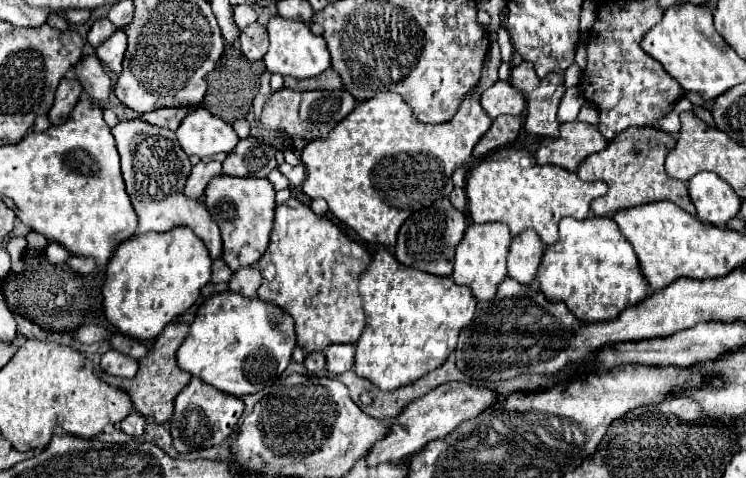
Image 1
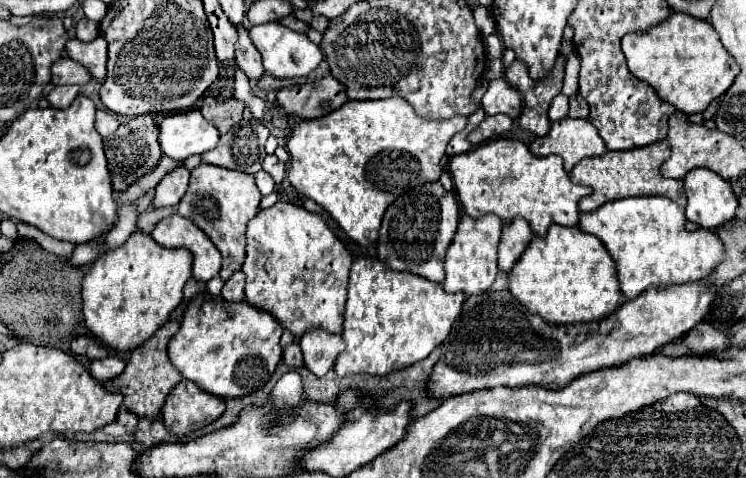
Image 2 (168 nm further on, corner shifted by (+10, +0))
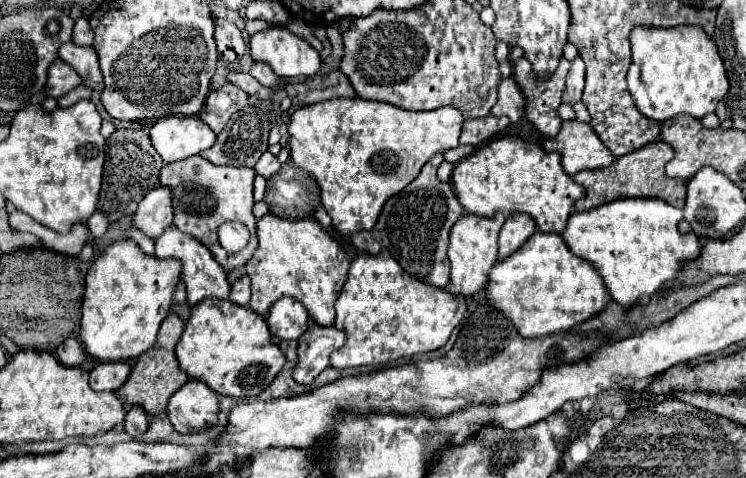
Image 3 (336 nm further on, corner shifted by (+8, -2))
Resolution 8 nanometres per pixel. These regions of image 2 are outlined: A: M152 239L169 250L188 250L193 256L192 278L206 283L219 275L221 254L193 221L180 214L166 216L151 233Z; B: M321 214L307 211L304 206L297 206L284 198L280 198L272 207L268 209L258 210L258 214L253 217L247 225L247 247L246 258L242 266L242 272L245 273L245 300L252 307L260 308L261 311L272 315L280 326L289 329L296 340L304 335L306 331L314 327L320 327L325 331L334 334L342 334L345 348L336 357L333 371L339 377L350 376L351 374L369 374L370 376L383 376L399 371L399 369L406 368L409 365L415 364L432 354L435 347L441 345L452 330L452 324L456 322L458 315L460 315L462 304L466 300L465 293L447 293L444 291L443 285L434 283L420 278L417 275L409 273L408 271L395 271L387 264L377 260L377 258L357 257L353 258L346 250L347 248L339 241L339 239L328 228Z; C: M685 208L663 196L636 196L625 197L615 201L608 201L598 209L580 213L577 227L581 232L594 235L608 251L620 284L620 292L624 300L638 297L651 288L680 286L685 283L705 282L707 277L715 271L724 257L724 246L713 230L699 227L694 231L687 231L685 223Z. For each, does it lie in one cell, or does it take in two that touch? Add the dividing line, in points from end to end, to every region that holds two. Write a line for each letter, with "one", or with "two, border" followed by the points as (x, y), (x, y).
A: one
B: two, border (353, 258), (348, 271), (341, 333)
C: one

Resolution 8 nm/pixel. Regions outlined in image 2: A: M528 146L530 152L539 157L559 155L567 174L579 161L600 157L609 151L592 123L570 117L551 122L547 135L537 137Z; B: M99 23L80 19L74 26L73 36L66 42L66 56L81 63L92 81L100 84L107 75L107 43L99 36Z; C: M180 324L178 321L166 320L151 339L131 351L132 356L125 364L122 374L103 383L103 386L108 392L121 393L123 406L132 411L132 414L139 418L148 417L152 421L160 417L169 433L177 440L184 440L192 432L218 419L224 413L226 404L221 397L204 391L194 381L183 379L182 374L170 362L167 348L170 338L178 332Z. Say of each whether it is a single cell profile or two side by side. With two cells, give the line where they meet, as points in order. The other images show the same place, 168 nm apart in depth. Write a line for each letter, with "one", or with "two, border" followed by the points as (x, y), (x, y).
A: one
B: two, border (73, 36), (84, 41), (92, 40), (99, 36)
C: two, border (183, 380), (166, 396), (160, 409), (160, 416)

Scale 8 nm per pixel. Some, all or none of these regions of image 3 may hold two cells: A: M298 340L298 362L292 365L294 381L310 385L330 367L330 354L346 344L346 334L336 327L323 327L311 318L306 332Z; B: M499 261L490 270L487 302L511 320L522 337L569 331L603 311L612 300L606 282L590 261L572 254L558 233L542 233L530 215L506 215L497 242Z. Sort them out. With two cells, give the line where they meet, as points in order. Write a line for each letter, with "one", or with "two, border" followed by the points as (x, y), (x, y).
A: one
B: two, border (537, 230), (514, 252), (499, 259)

